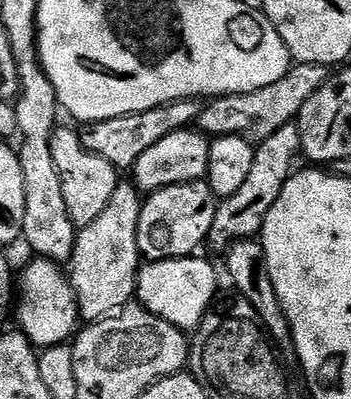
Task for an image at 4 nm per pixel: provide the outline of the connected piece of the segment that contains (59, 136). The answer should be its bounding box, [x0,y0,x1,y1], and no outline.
[50,125,118,228]

